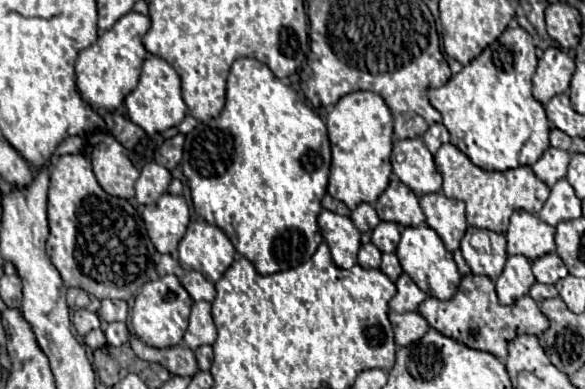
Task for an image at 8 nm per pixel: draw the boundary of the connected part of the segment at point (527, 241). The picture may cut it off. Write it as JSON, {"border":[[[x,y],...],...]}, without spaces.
{"border":[[[515,211],[511,215],[505,237],[509,255],[523,255],[533,261],[541,255],[555,253],[555,227],[527,211]]]}

